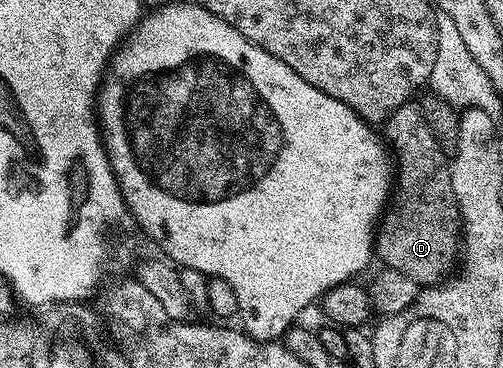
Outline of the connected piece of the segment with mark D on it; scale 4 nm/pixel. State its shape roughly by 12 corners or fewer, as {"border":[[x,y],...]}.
{"border":[[417,103],[384,121],[400,161],[374,251],[434,286],[460,260],[450,160]]}

